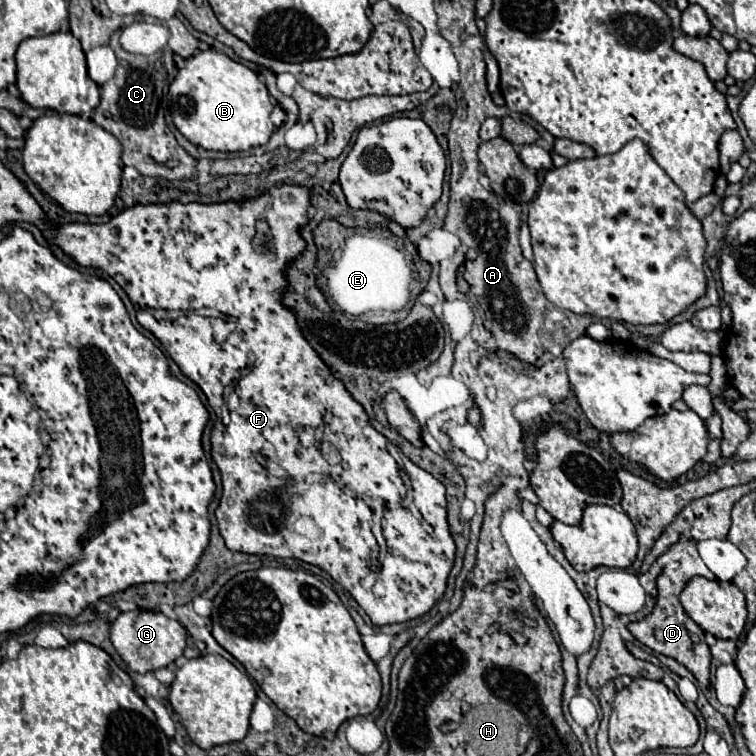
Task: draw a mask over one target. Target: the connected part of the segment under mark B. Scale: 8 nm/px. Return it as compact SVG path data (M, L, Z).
M214 49L200 51L198 55L186 61L186 67L178 71L176 79L170 85L170 111L174 125L178 131L198 147L214 149L214 151L246 151L250 147L258 147L268 143L270 135L274 133L274 123L270 121L272 101L268 95L266 85L260 77L246 65L230 59L224 53Z

